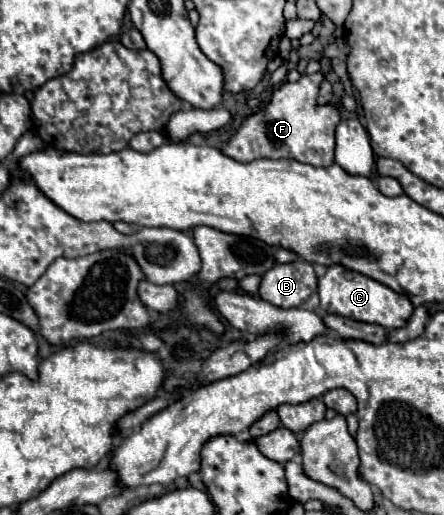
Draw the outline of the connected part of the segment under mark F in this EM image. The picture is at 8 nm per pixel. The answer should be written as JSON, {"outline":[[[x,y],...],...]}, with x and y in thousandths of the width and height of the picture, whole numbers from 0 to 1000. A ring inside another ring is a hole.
{"outline":[[[718,138],[705,146],[682,146],[669,161],[628,165],[601,200],[601,208],[547,235],[529,266],[507,282],[507,301],[561,317],[583,305],[601,309],[664,309],[709,324],[741,324],[750,317],[755,289],[755,247],[764,243],[759,204],[714,204],[721,163],[732,153]]]}

